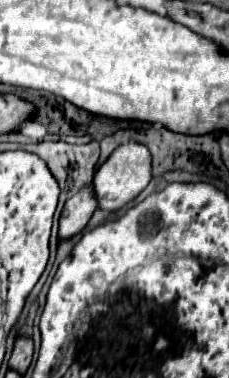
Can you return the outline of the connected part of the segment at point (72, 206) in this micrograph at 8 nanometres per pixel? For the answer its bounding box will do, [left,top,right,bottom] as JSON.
[58,184,96,240]

